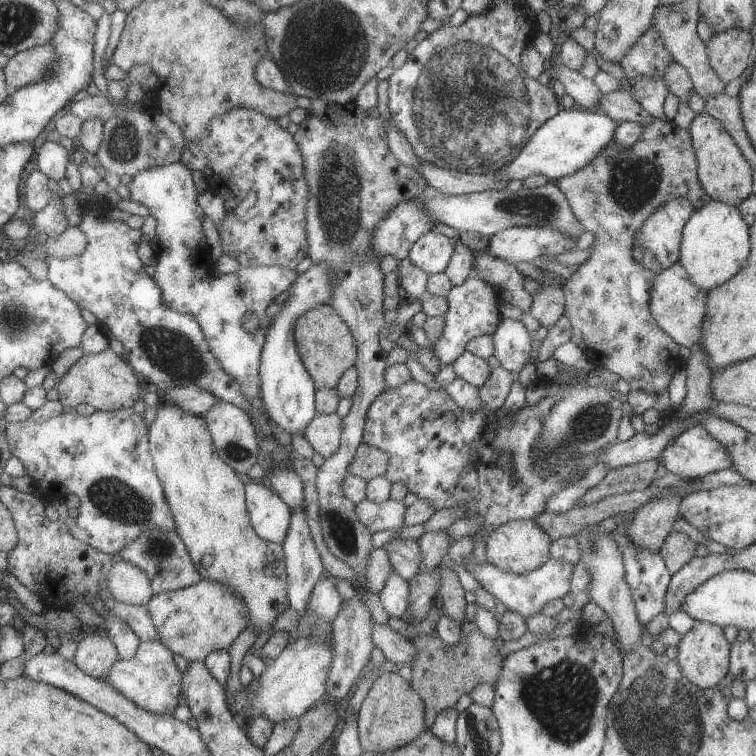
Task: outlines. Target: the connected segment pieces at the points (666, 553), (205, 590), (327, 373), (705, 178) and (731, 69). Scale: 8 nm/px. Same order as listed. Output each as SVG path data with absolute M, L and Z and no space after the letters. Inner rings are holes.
M672 530L658 548L659 554L671 574L695 557L695 544L684 532Z
M201 579L197 584L183 587L180 589L175 589L167 592L155 593L149 599L149 602L145 605L148 608L148 613L150 614L152 623L154 624L155 630L157 631L160 642L165 645L173 654L180 654L185 658L189 663L191 661L203 661L204 658L213 651L216 650L228 650L231 646L231 643L237 638L237 635L248 626L248 610L245 606L245 603L241 600L241 597L229 586L218 583L217 581L211 581L207 579Z
M319 305L300 314L294 324L294 341L316 389L333 389L345 370L354 366L355 339L330 305Z
M705 111L695 115L690 124L690 139L697 161L697 176L702 189L711 201L738 205L751 194L750 164L742 157L739 147L724 126Z
M741 29L713 32L706 42L709 64L725 84L736 79L747 68L751 42L748 31Z

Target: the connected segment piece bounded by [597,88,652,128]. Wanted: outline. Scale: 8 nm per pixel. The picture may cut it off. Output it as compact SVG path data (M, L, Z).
M615 89L602 94L597 109L614 121L631 121L640 124L642 128L651 120L643 107L626 90Z

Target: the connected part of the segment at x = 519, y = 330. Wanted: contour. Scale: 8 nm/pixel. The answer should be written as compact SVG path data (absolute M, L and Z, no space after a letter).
M501 318L492 334L493 355L502 369L516 374L528 362L531 333L521 321Z

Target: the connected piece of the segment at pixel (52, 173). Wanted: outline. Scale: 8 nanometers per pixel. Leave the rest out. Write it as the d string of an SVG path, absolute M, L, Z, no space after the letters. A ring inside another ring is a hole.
M40 139L36 143L35 166L39 172L42 172L48 179L61 180L64 178L65 166L70 162L65 148L57 142Z

